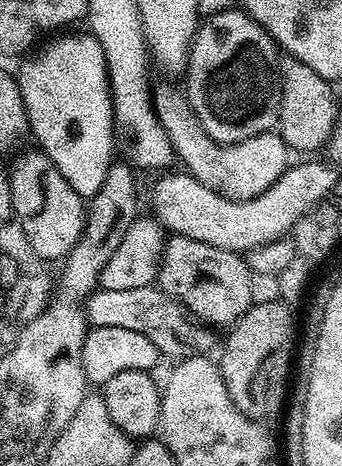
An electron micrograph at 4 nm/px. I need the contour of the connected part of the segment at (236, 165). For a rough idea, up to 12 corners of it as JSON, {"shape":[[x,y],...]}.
{"shape":[[181,87],[152,107],[183,169],[230,200],[264,194],[290,165],[276,132],[214,141]]}

